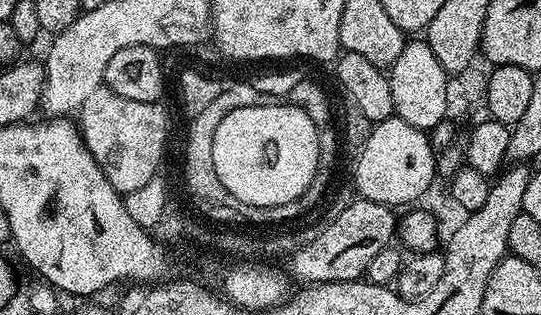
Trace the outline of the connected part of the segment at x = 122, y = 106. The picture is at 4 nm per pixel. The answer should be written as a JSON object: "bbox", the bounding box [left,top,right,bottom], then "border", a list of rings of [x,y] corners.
{"bbox":[77,86,167,196],"border":[[[99,86],[97,92],[92,92],[85,104],[77,112],[77,125],[83,135],[83,143],[89,148],[93,160],[105,172],[109,184],[126,196],[141,189],[151,178],[160,173],[159,161],[163,158],[163,149],[167,146],[167,114],[159,102],[142,102],[128,100],[125,96],[117,96],[108,86]]]}

